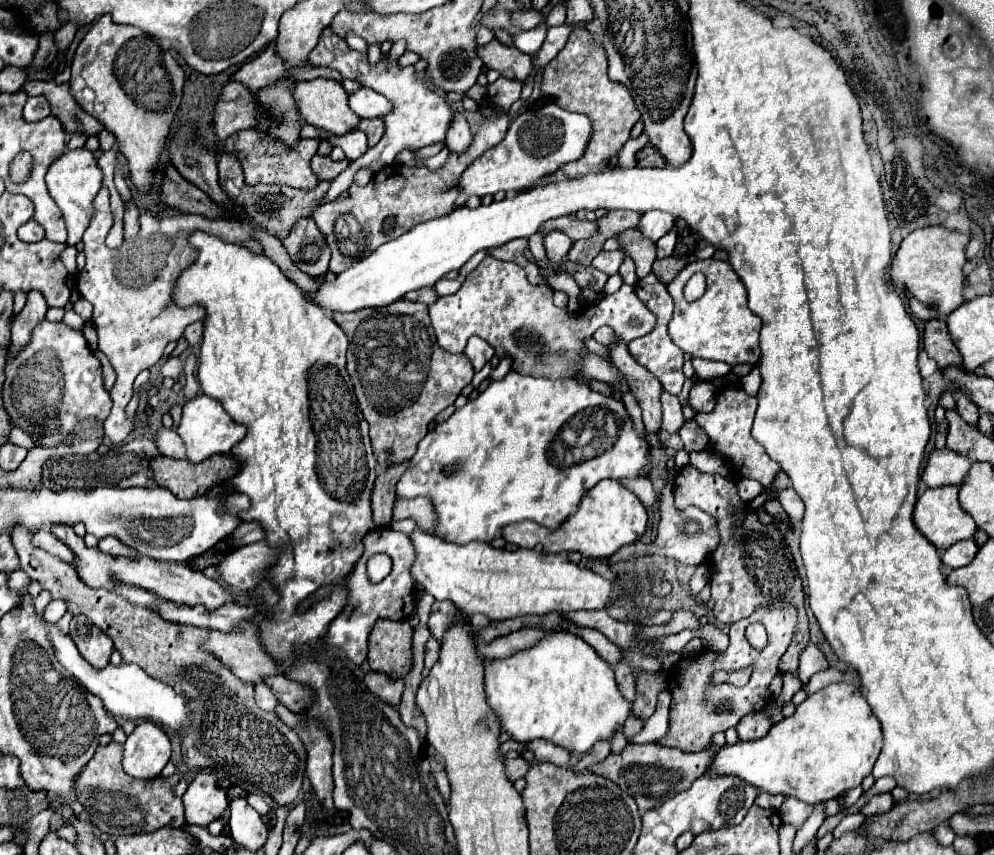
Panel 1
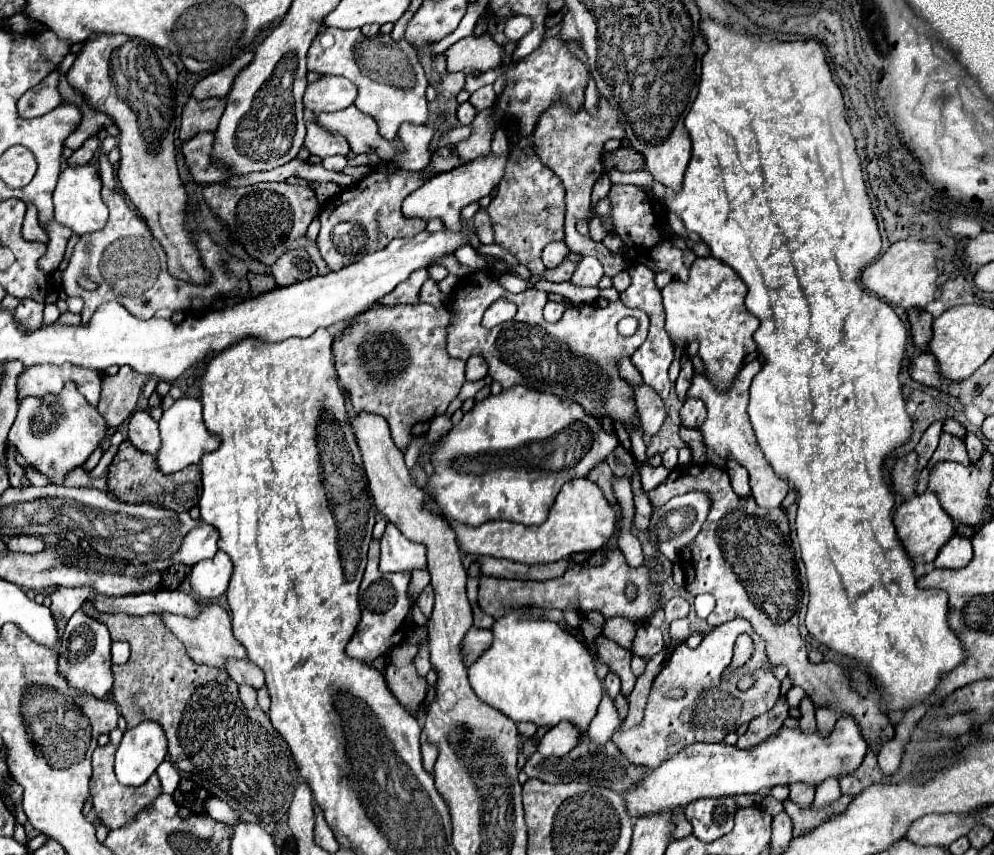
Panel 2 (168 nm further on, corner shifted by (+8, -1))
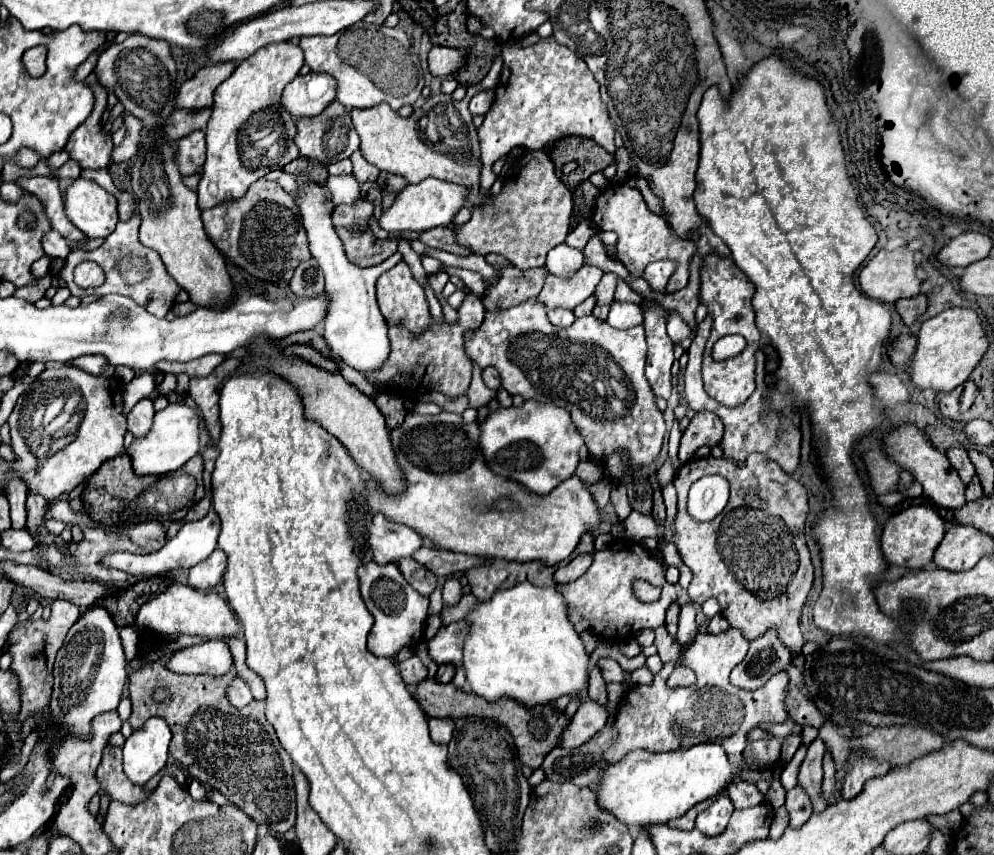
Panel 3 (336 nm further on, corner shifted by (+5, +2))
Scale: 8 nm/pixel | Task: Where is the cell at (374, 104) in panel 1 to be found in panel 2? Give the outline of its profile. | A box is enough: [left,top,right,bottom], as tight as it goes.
[303,75,355,113]

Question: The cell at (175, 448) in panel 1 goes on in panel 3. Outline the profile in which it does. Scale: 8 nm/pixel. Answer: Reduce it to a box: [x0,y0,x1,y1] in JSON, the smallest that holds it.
[128,398,154,438]

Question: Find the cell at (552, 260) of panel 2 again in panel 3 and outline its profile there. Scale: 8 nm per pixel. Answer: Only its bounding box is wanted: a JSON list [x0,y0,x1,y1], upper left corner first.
[546,244,584,276]

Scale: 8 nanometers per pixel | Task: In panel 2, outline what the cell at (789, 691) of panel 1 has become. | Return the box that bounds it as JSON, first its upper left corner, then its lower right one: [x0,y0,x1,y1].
[737,697,789,749]

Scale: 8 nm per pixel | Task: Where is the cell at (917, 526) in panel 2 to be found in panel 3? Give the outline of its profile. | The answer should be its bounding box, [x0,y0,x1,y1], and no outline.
[880,502,944,570]

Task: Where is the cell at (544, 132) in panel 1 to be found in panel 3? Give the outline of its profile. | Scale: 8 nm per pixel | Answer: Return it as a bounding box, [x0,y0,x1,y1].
[380,178,470,232]

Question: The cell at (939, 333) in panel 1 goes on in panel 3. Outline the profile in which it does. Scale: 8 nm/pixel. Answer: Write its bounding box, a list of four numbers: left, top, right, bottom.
[896,294,928,326]

